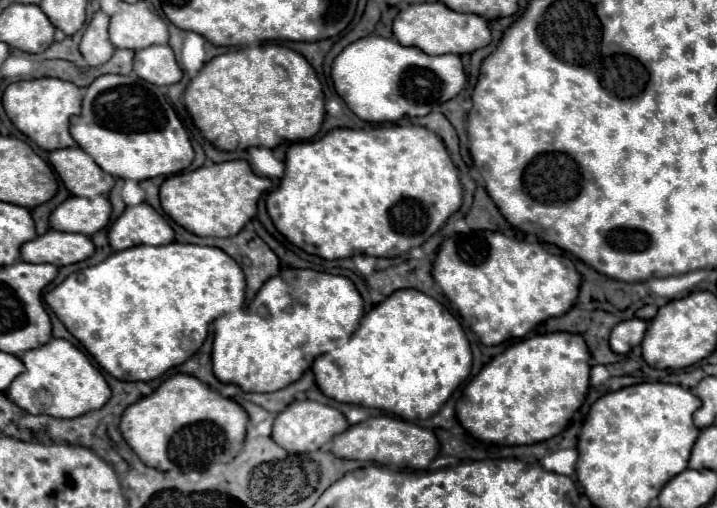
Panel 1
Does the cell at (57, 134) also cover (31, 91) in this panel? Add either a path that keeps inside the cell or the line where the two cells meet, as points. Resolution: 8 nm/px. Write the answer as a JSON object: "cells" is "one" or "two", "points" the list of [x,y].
{"cells":"one","points":[[47,104]]}

